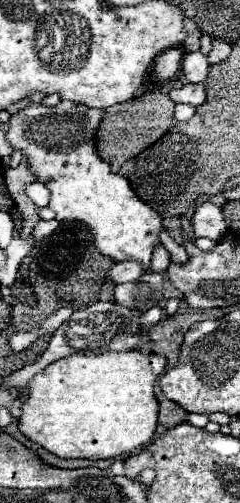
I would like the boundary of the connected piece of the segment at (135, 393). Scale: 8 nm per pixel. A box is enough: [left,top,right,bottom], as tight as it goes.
[19,351,167,459]

